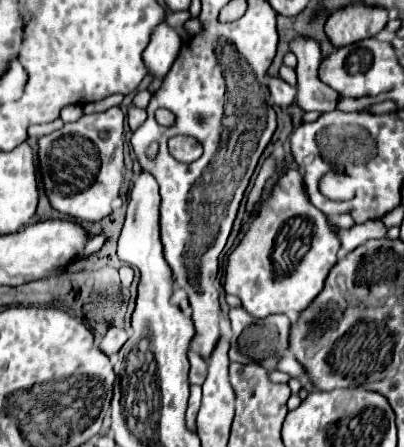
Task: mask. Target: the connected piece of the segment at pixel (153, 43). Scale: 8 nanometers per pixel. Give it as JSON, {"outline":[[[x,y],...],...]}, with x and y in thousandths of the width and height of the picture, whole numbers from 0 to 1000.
{"outline":[[[396,49],[391,58],[381,58],[371,94],[356,112],[356,139],[366,148],[366,157],[381,170],[411,170],[426,139],[441,125],[446,112],[446,81],[431,63],[421,63],[411,49]]]}

